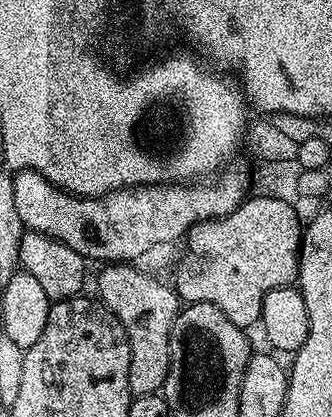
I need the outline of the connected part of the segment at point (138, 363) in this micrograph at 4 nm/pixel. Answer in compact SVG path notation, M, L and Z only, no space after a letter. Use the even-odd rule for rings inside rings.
M112 262L100 272L100 277L96 280L98 299L101 304L105 304L111 312L122 322L122 326L128 335L130 342L130 386L133 396L145 396L146 394L157 394L163 389L168 371L170 370L170 334L176 321L176 316L180 313L182 301L176 294L176 289L171 283L163 284L156 276L151 276L148 272L143 272L132 262Z

